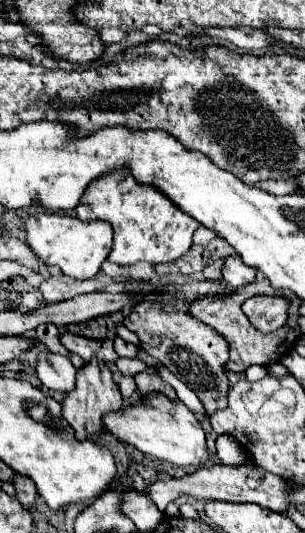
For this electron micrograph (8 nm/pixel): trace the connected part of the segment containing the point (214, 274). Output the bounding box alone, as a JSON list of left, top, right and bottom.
[202,260,224,280]

